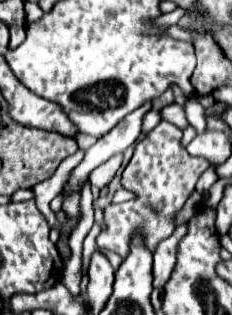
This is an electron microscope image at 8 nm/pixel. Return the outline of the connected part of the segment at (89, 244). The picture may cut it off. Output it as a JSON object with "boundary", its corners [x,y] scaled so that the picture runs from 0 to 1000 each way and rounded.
{"boundary":[[[405,708],[388,737],[362,759],[358,794],[353,794],[353,876],[371,870],[371,851],[379,851],[384,844],[397,800],[405,800],[405,787],[414,787],[414,756],[435,733],[440,733],[440,717],[431,717],[418,708]]]}

